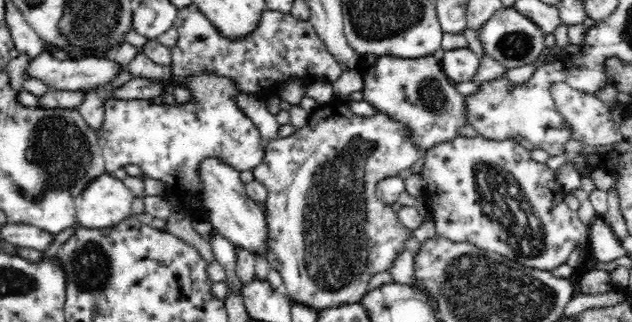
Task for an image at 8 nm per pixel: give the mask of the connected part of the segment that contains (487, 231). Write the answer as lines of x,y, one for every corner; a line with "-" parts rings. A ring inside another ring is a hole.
458,135
455,139
450,139
446,142
443,141
443,143
425,149
422,156
423,168
421,169
420,174
427,182
424,197
426,202
432,207
434,225
437,230
437,235
440,237
456,243
467,243
491,254
499,254
505,258
516,260
527,267
547,270
549,272
554,270
555,267
566,263
567,259
569,259
569,255
571,255
571,251
573,251
573,248
576,245
581,245
583,249
587,249
587,247
590,246
590,226
583,224
578,213
571,210
567,204
565,204
563,199
565,199
567,193
563,189
563,186
557,182
555,172
551,170
547,164
535,161
531,157
531,152
519,144
516,139
497,141
484,138
481,135
475,135
475,137
461,137

